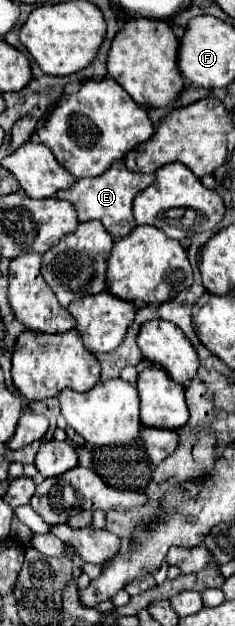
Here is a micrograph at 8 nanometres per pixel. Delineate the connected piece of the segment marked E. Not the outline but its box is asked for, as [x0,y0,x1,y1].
[56,161,154,239]

